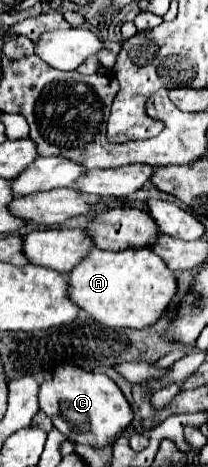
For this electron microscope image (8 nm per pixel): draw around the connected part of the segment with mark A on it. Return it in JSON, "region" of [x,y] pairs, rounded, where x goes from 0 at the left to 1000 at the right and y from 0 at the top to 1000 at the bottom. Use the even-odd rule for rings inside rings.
{"region":[[[447,531],[332,587],[332,638],[514,702],[697,702],[745,694],[851,621],[841,587],[716,531],[524,540]]]}

